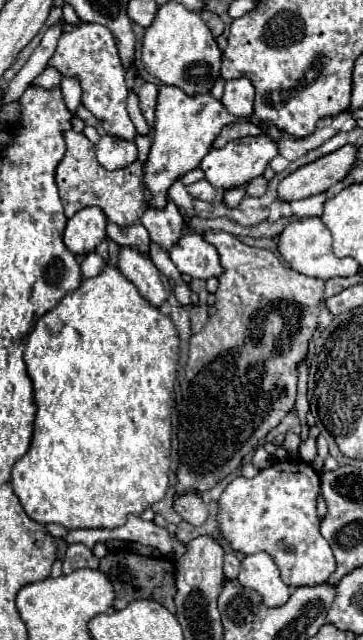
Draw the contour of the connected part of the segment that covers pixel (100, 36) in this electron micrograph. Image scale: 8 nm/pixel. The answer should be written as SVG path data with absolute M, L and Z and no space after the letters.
M82 23L70 33L62 33L54 57L48 61L48 67L54 67L62 73L62 77L74 77L82 85L82 105L102 121L102 127L108 135L122 137L126 141L134 141L136 129L128 117L126 101L128 89L124 81L124 67L118 59L118 49L114 37L108 27L98 23Z

